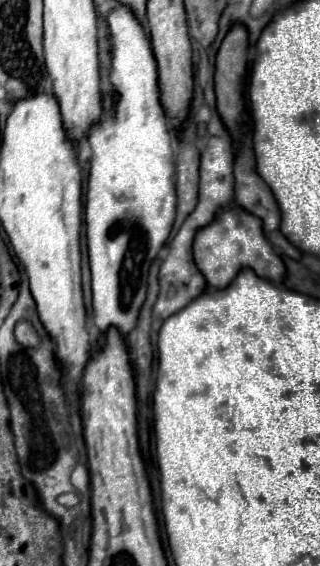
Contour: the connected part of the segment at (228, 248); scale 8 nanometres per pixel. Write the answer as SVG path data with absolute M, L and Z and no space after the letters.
M233 205L229 211L215 217L213 223L199 229L193 243L193 255L199 271L205 275L207 283L215 289L227 287L241 267L253 269L261 279L269 281L283 281L285 279L285 265L281 257L273 251L271 243L265 239L261 229L261 219L247 213L245 209Z

